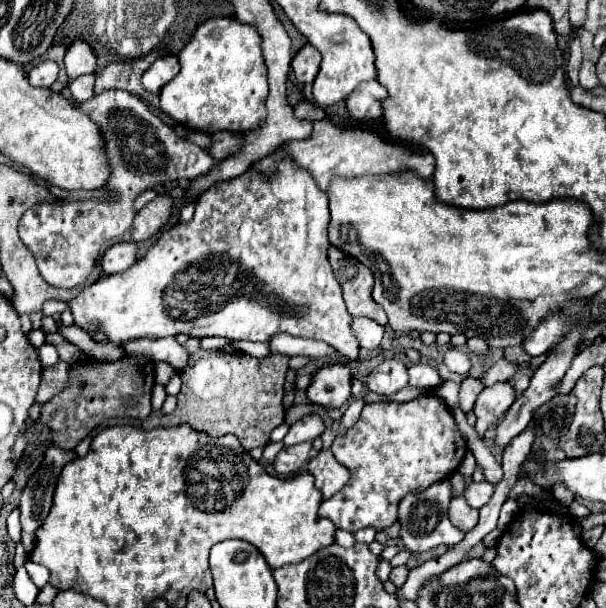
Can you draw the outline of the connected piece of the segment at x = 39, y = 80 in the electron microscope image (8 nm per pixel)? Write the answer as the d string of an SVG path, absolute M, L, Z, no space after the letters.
M46 60L46 62L38 62L30 72L28 72L28 78L30 78L30 84L36 84L36 86L42 86L42 88L50 88L56 78L58 78L58 64L52 62L52 60Z

